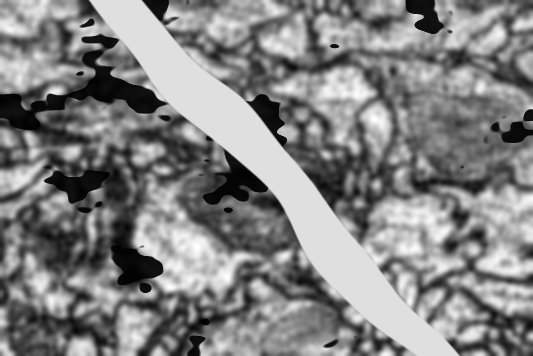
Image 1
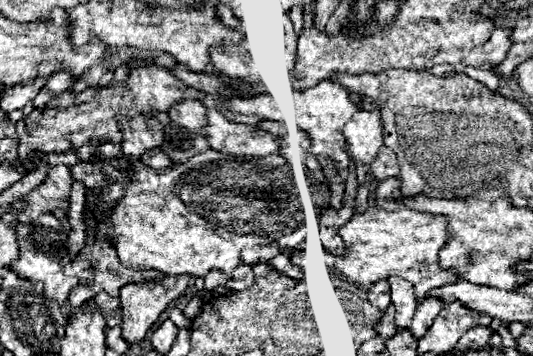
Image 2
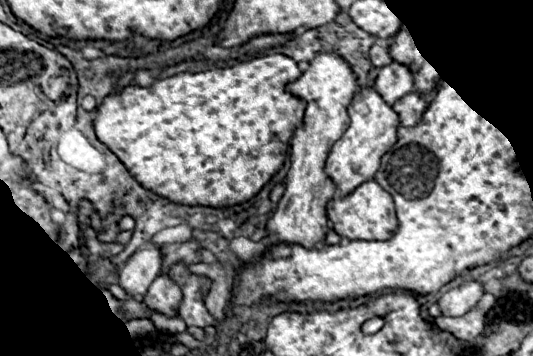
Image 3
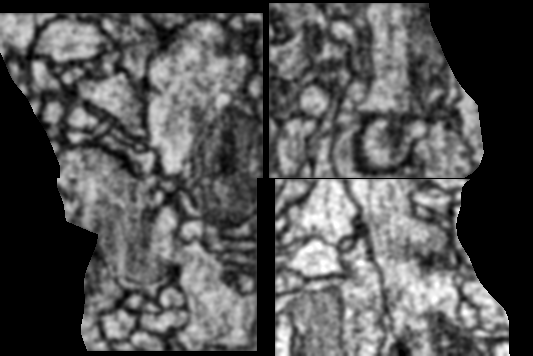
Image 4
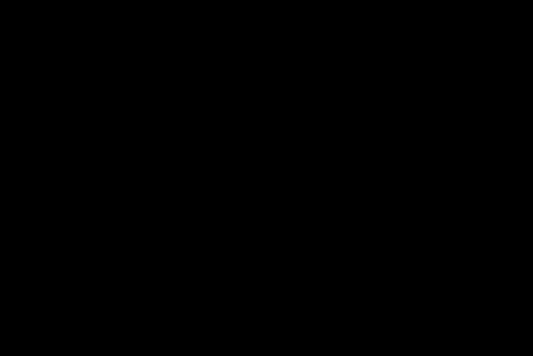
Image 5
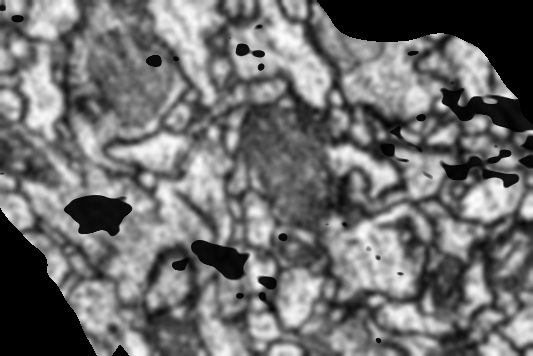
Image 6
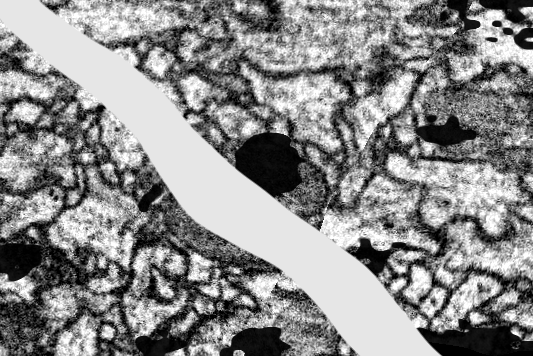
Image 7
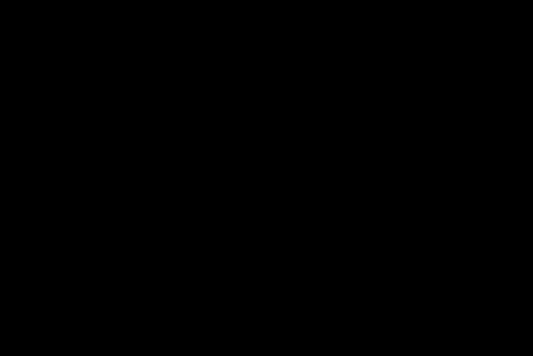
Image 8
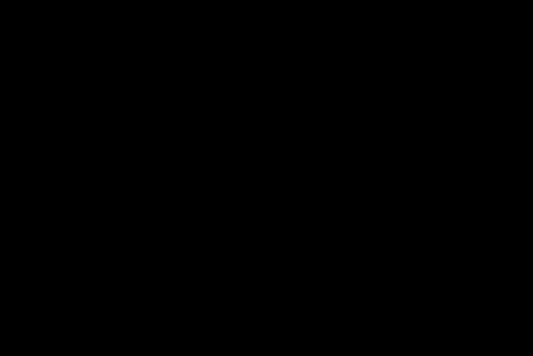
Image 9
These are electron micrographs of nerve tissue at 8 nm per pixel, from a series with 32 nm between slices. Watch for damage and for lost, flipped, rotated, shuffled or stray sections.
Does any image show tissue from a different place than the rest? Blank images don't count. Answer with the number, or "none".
3

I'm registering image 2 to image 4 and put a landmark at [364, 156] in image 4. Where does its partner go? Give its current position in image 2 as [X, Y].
[248, 68]

